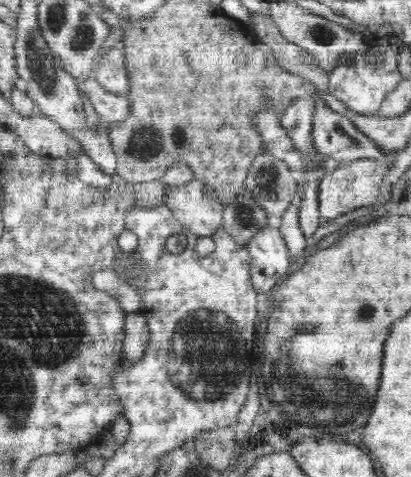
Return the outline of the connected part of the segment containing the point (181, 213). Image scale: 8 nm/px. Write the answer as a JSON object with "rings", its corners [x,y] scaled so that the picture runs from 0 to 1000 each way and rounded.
{"rings":[[[472,375],[450,388],[406,390],[399,428],[445,474],[482,495],[523,488],[547,436],[509,392]]]}

